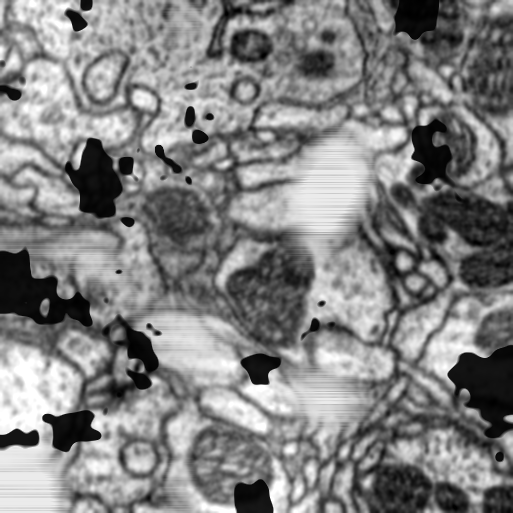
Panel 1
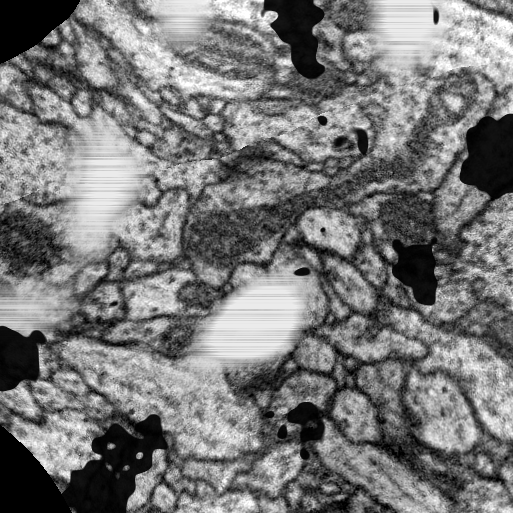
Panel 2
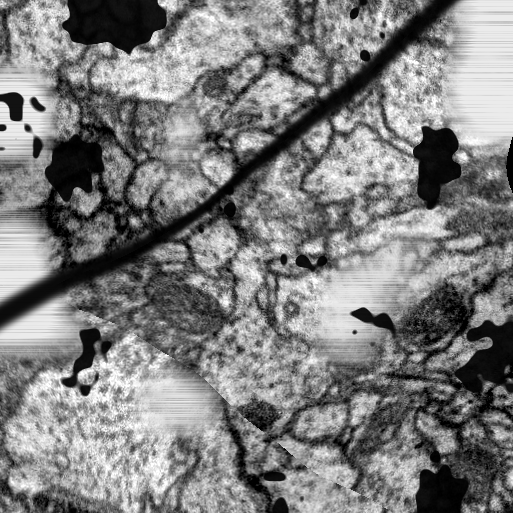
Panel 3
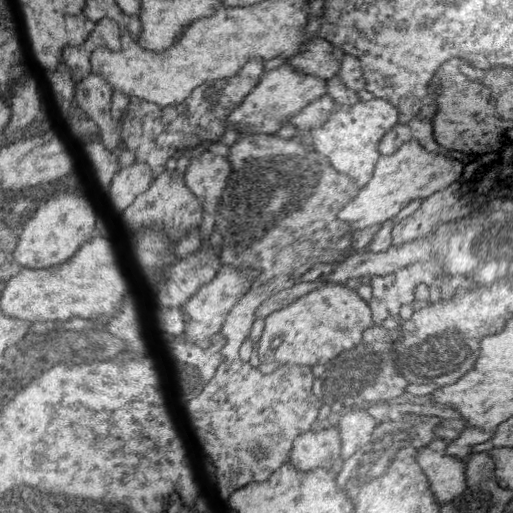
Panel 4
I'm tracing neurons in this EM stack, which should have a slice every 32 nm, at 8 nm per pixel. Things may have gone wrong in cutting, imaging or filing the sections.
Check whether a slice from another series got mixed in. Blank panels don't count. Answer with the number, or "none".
1

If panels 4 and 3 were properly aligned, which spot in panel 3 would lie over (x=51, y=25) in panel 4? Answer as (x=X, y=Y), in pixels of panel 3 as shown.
(x=48, y=51)

